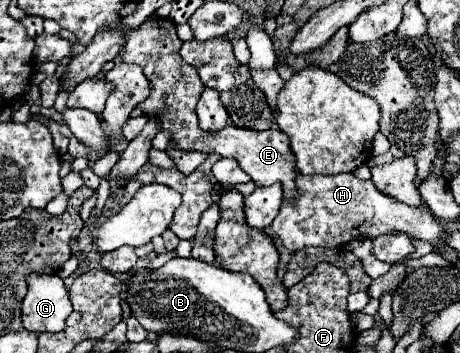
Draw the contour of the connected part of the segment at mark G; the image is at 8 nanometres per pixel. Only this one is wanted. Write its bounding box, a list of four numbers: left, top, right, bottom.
[21,274,71,332]

